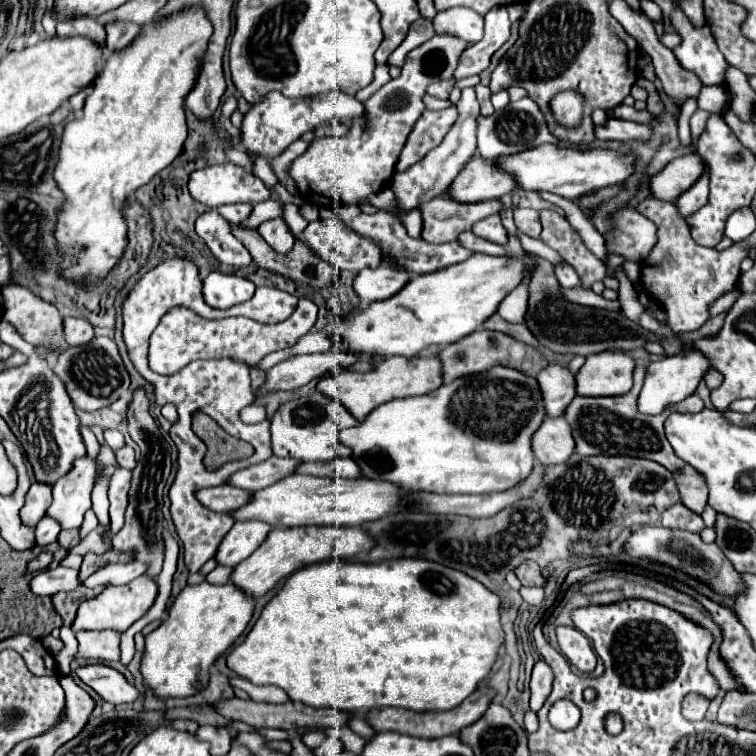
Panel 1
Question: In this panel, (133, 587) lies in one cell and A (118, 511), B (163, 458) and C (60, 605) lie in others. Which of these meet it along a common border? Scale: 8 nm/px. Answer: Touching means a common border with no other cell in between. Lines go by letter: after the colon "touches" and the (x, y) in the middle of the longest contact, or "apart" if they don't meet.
A: apart
B: touches (150, 577)
C: touches (81, 603)

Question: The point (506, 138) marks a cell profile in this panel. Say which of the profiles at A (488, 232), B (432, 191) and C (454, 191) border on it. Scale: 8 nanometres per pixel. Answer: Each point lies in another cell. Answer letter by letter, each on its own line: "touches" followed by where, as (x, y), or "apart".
A: apart
B: touches (475, 135)
C: touches (483, 157)

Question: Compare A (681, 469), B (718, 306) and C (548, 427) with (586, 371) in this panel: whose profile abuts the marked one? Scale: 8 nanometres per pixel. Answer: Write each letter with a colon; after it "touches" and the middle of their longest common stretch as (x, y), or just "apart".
A: touches (612, 395)
B: apart
C: apart

